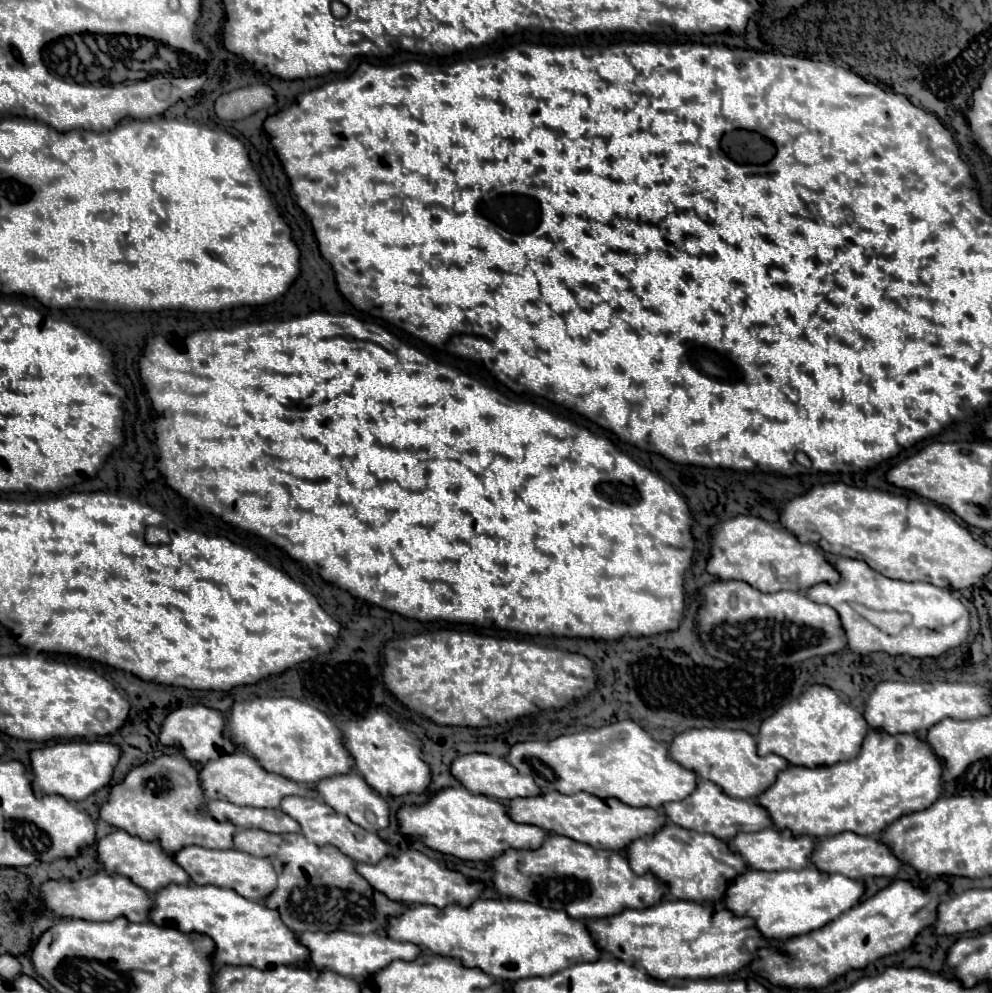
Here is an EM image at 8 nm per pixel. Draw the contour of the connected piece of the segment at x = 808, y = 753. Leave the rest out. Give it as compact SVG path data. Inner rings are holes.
M810 685L800 697L782 705L772 717L768 717L758 735L758 755L776 753L800 767L834 765L838 761L850 761L858 755L868 723L864 715L844 703L838 693L828 685Z

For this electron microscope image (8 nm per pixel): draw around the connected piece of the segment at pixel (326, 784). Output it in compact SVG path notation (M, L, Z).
M348 773L348 775L338 775L338 777L328 777L322 779L316 785L320 797L338 813L348 815L356 825L360 825L366 831L380 831L390 825L390 805L384 797L380 797L358 773Z

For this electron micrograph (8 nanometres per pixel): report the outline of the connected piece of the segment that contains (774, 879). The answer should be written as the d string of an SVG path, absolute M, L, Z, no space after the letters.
M816 867L802 871L756 871L732 879L726 889L724 905L732 913L750 915L758 919L758 929L768 939L786 941L810 931L822 929L844 911L852 909L864 895L864 881L844 877L840 873L824 873Z

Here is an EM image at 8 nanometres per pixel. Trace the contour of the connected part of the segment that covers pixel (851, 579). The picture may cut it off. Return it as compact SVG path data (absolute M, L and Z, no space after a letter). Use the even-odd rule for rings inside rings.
M832 555L830 557L830 563L834 563L834 567L838 569L838 573L842 575L842 581L838 585L828 585L828 583L820 583L820 585L814 585L808 589L808 597L816 603L824 603L824 605L830 605L832 609L836 609L840 613L840 619L842 619L842 627L846 631L846 637L848 637L848 647L854 651L854 653L860 653L860 655L866 655L866 653L874 653L874 651L882 651L882 653L888 653L888 655L906 655L910 653L912 657L938 657L942 653L946 653L948 649L954 649L958 645L962 645L970 633L970 613L966 609L966 605L952 595L950 589L940 589L932 583L908 583L908 581L900 581L900 579L890 579L890 577L884 577L882 573L870 569L864 561L858 561L858 559L848 559L848 557L838 557L838 555ZM850 603L862 603L870 609L884 609L884 611L906 611L912 615L912 625L908 625L902 635L888 635L884 631L880 631L878 627L874 627L870 621L866 621L860 613L856 613L852 609Z

